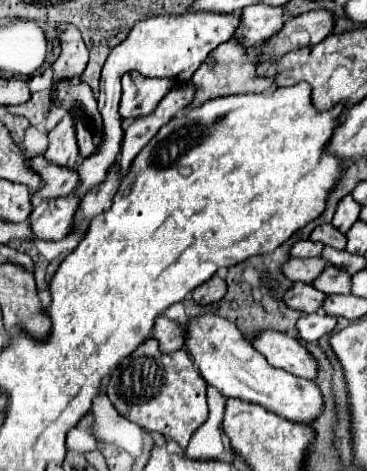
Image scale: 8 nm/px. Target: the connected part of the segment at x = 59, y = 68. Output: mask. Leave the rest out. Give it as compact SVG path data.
M58 24L60 40L62 40L62 54L52 64L52 82L80 78L86 64L88 64L88 50L80 32L72 24Z

